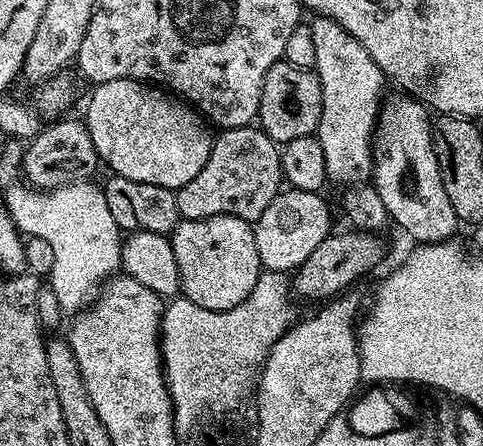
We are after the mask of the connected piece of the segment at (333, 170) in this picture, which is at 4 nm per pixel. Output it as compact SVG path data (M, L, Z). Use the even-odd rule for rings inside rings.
M316 16L311 20L316 53L314 69L322 84L322 116L315 137L322 144L322 152L326 152L326 172L333 183L364 184L372 177L372 144L386 79L370 52L346 28L329 18Z

